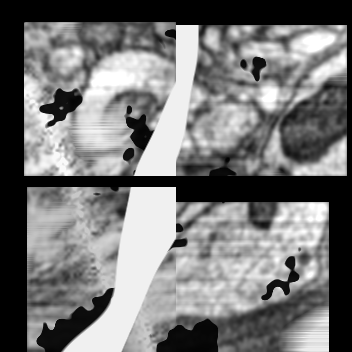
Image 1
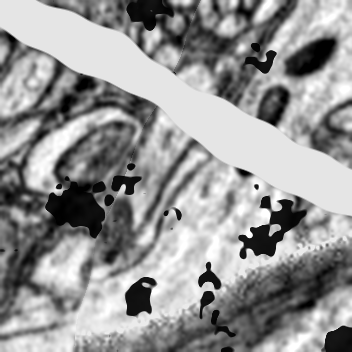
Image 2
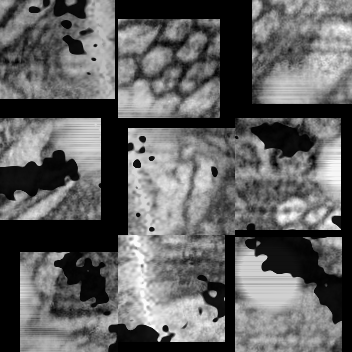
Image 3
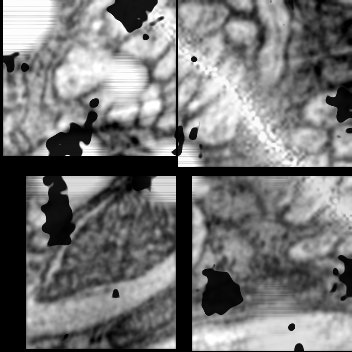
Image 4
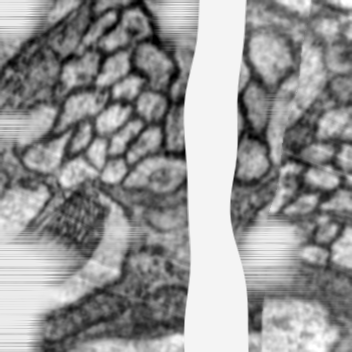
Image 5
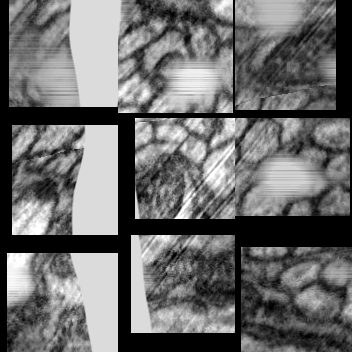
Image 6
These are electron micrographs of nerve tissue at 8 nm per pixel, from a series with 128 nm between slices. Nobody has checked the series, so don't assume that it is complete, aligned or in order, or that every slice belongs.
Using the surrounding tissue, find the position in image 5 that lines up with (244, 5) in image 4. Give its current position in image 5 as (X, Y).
(280, 41)

